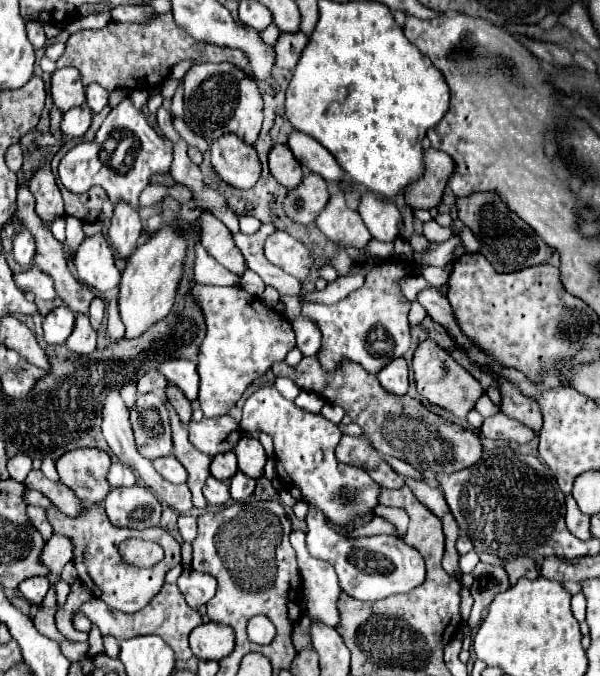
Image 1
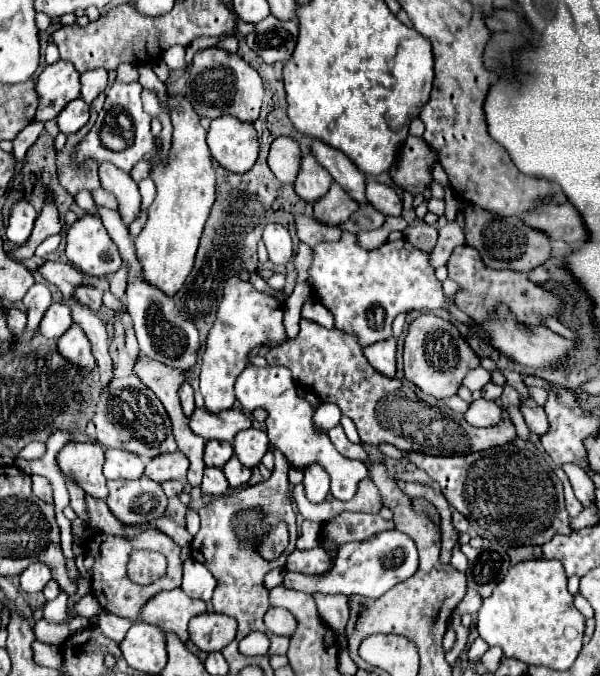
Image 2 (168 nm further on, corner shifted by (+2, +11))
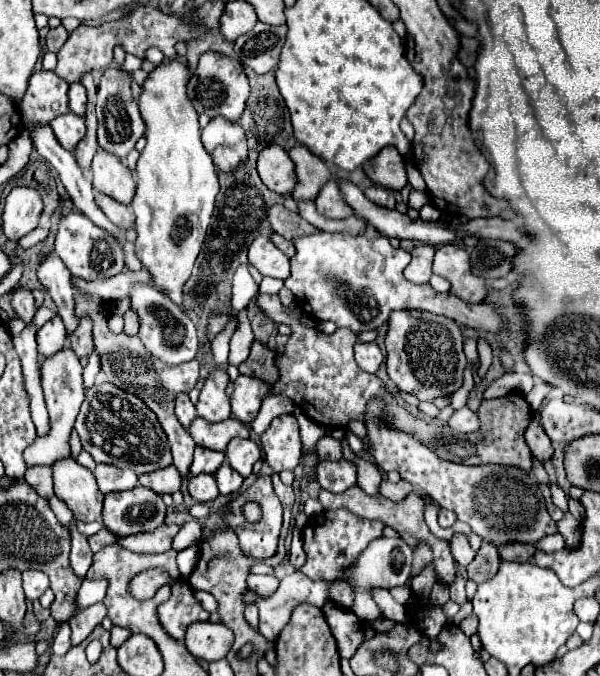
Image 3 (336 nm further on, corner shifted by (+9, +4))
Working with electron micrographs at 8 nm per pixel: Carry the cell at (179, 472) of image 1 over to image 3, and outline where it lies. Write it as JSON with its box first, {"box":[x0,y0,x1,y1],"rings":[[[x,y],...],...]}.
{"box":[138,465,182,495],"rings":[[[168,465],[168,467],[164,467],[164,469],[158,469],[158,471],[140,475],[138,481],[140,481],[140,485],[152,489],[154,493],[164,495],[164,493],[180,491],[180,481],[182,481],[182,477],[178,475],[178,471],[176,471],[174,465]]]}

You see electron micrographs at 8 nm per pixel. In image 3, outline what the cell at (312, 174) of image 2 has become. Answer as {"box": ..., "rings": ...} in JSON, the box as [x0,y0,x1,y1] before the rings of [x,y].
{"box":[290,147,332,201],"rings":[[[294,147],[290,151],[290,159],[296,163],[298,183],[292,189],[294,201],[314,201],[324,187],[324,183],[332,177],[330,169],[318,155],[310,153],[306,147]]]}

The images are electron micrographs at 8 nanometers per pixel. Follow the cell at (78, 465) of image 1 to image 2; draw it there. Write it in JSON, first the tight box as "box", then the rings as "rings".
{"box":[57,442,107,500],"rings":[[[71,442],[57,456],[63,474],[75,480],[87,496],[101,500],[107,498],[107,480],[101,472],[103,460],[103,448],[93,442]]]}

